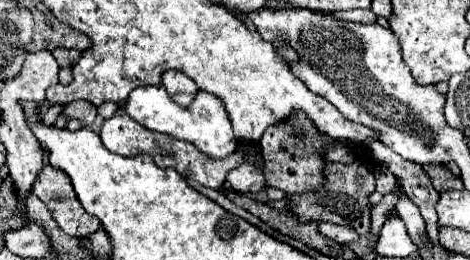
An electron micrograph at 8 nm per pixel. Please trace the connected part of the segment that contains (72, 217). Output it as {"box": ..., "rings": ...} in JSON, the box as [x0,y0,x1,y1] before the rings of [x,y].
{"box":[33,151,101,238],"rings":[[[47,151],[43,153],[43,168],[39,172],[39,178],[35,180],[33,194],[41,202],[45,202],[59,228],[69,236],[81,238],[95,232],[101,226],[99,218],[89,216],[83,210],[77,194],[73,192],[69,176],[63,170],[49,166]]]}

